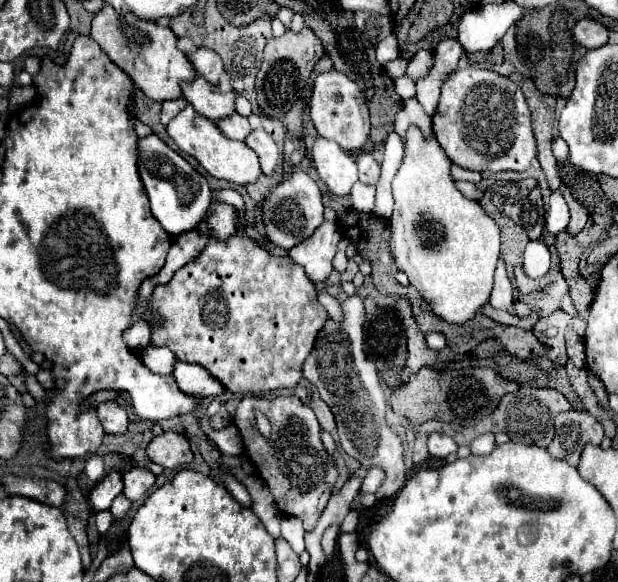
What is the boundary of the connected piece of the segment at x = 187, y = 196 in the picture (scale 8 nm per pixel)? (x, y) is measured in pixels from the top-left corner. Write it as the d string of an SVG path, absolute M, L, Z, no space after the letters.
M156 135L140 139L140 177L146 187L152 215L158 219L158 223L164 227L170 235L180 235L192 231L206 215L212 193L210 185L184 157L180 157L176 151L172 151L164 141L160 141Z

